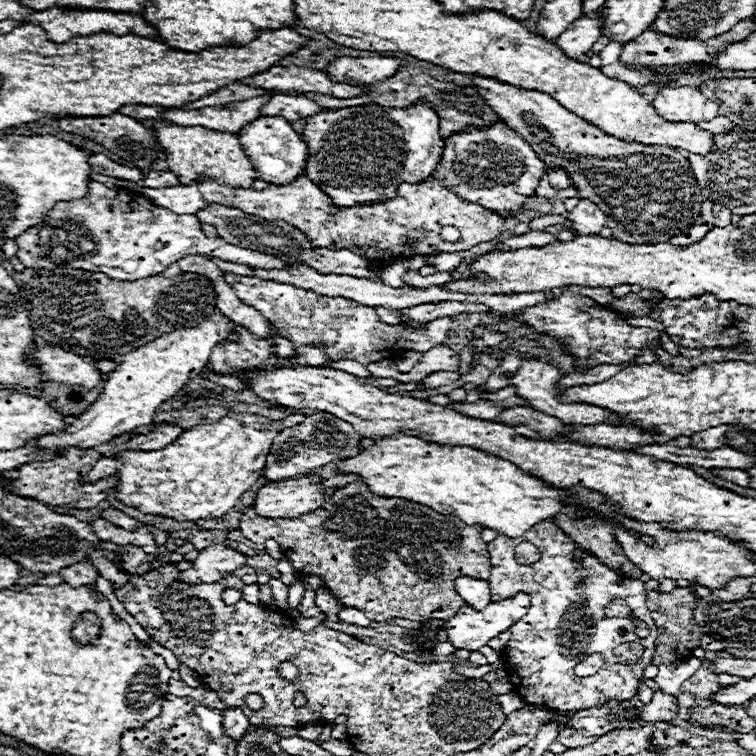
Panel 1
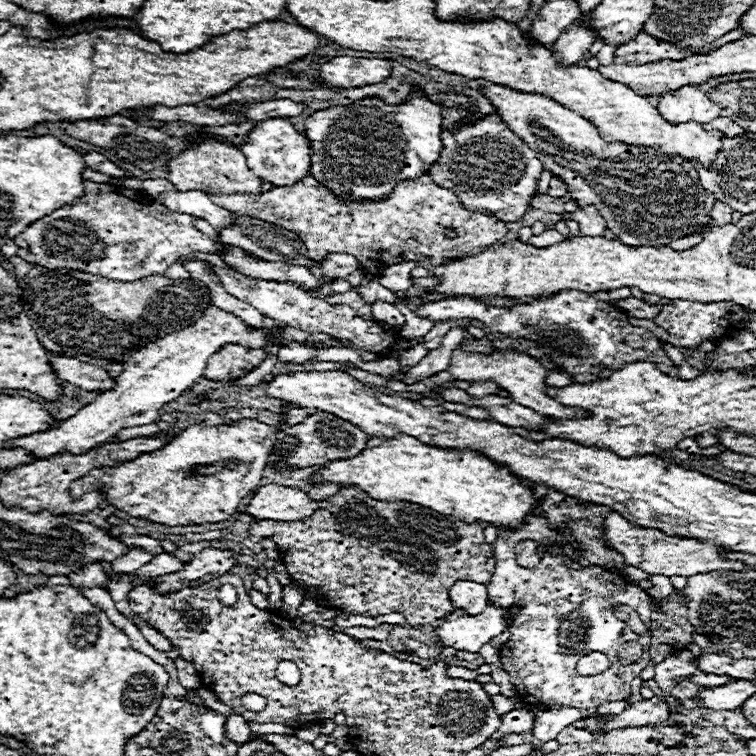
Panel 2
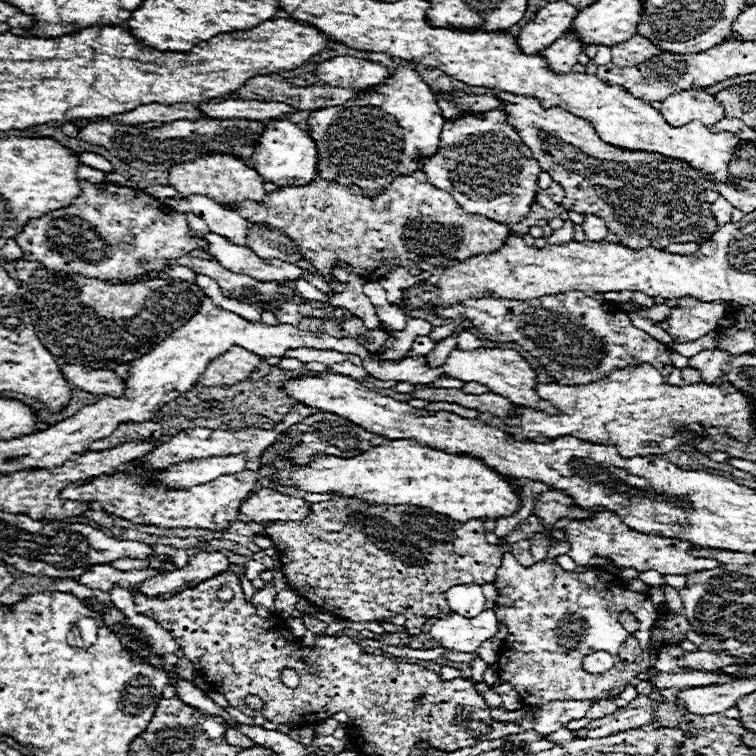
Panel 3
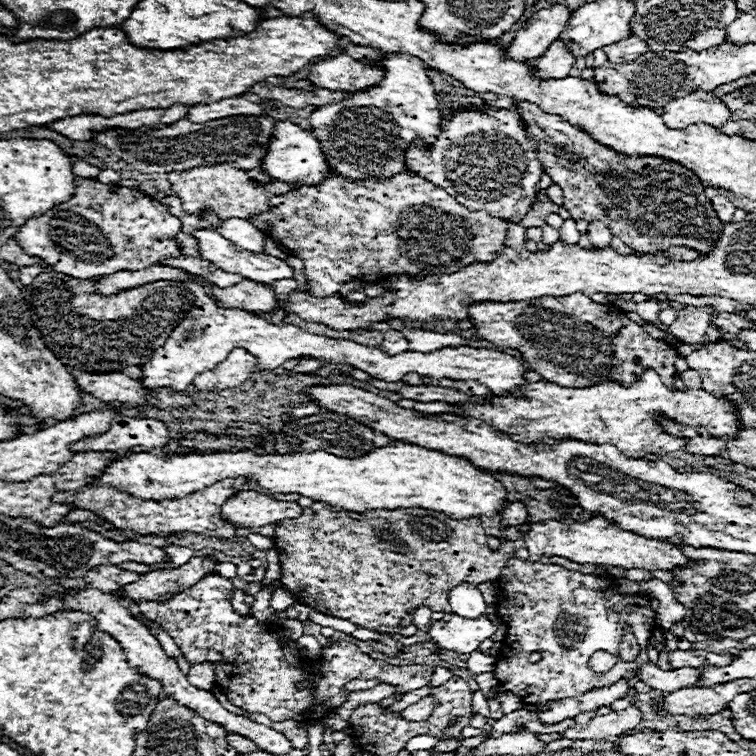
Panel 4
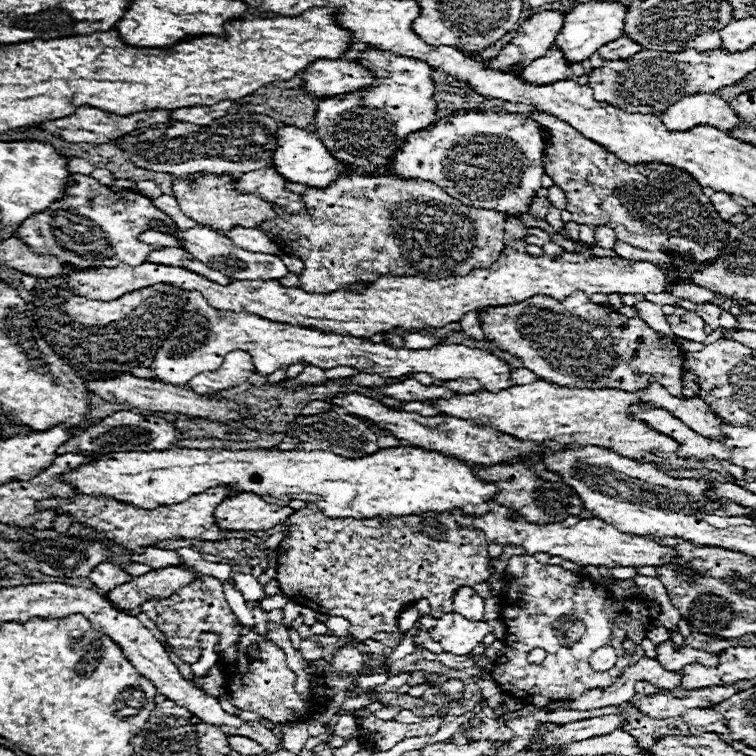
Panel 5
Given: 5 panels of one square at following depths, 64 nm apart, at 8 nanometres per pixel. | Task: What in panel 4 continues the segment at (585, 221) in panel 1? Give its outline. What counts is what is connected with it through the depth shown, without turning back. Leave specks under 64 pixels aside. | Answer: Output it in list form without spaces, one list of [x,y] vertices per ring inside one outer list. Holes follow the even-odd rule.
[[[590,222],[588,224],[588,240],[594,246],[598,246],[598,248],[610,246],[610,238],[612,238],[612,232],[602,222]]]

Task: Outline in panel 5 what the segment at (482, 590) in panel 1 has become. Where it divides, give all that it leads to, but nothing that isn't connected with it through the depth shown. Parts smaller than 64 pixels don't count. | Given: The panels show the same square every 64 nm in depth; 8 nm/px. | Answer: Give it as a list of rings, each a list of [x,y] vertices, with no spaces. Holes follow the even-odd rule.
[[[462,586],[456,590],[454,598],[452,598],[452,604],[454,604],[454,612],[468,618],[468,620],[482,620],[482,614],[484,614],[484,602],[482,598],[470,588],[470,586]]]

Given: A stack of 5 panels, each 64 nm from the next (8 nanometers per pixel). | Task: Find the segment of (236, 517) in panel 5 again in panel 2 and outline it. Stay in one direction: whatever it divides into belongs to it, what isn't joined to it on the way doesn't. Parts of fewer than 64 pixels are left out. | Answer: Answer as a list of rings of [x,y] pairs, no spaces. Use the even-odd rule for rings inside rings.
[[[268,484],[260,486],[244,510],[258,520],[296,522],[308,518],[316,510],[310,510],[310,496],[300,488]]]

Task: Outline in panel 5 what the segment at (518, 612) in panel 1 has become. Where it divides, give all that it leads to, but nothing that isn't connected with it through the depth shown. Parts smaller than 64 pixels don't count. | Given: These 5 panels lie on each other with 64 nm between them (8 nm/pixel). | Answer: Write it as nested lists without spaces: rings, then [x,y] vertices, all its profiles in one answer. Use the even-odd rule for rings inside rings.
[[[446,612],[438,618],[436,626],[430,628],[430,638],[442,646],[444,652],[450,654],[470,654],[486,634],[492,632],[492,626],[484,620],[472,622],[462,618],[460,614]]]

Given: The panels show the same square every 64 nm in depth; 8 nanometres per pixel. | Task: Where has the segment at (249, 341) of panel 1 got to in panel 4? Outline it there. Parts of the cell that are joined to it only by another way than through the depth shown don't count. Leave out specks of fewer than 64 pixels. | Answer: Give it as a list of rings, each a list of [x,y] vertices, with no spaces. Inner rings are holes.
[[[230,352],[228,358],[216,366],[216,370],[198,374],[192,384],[196,390],[226,390],[240,386],[256,370],[260,370],[256,356],[248,352]]]

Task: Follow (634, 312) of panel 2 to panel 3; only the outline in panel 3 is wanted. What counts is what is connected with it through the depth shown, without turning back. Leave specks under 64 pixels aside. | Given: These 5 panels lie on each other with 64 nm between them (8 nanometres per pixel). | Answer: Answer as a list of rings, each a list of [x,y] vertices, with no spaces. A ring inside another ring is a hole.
[[[656,304],[656,306],[652,306],[652,308],[640,308],[640,306],[638,306],[638,308],[634,308],[632,312],[638,312],[640,316],[650,318],[650,320],[654,320],[654,322],[662,322],[662,320],[668,318],[670,308],[664,306],[664,304]]]

